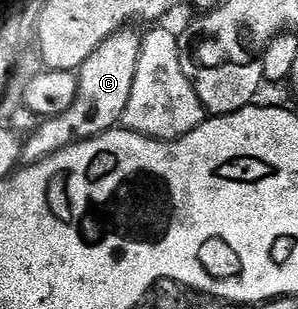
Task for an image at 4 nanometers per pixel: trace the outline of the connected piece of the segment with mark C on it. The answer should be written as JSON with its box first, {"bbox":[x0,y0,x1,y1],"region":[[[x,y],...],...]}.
{"bbox":[21,29,141,165],"region":[[[122,29],[103,45],[99,45],[83,61],[76,72],[77,96],[75,101],[62,115],[54,115],[51,119],[41,119],[38,127],[30,133],[21,144],[21,163],[28,165],[38,163],[73,143],[102,135],[104,131],[114,130],[120,124],[123,113],[127,109],[127,101],[131,101],[131,85],[135,83],[135,69],[141,52],[141,35],[138,32]]]}

